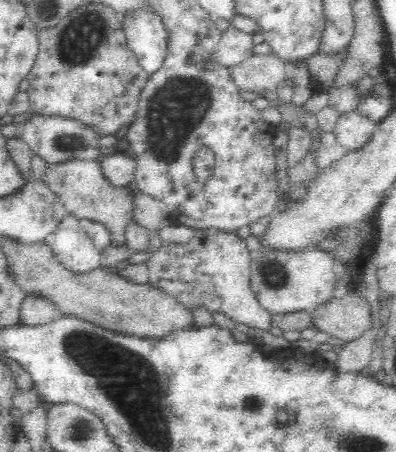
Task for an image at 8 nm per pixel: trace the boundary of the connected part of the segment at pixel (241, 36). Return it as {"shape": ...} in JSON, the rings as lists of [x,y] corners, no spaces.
{"shape":[[[231,24],[226,32],[222,33],[216,53],[219,64],[229,68],[253,56],[257,49],[258,46],[252,41],[252,35]]]}

